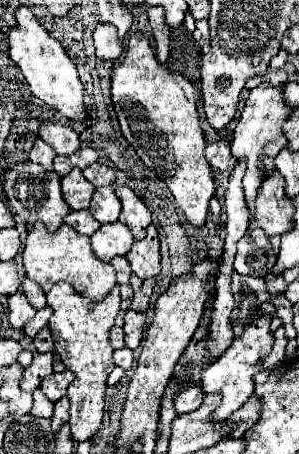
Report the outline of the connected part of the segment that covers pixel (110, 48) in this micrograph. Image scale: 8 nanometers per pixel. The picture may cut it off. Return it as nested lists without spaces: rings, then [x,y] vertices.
[[[110,23],[96,25],[94,47],[96,47],[96,57],[106,59],[106,61],[116,61],[120,57],[120,53],[124,51],[124,47],[116,35],[116,27],[112,27]]]

